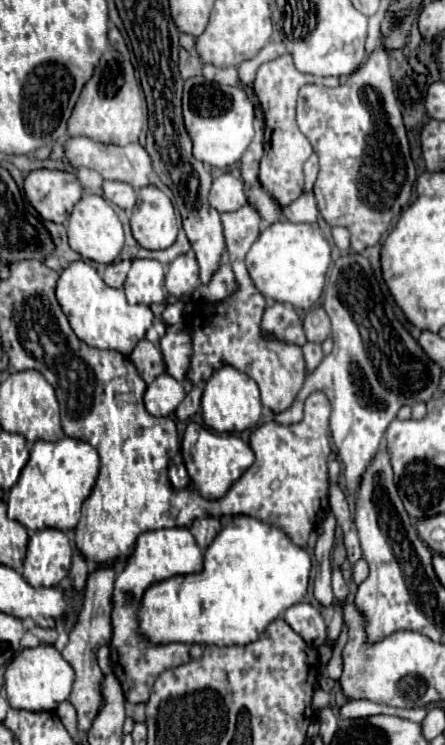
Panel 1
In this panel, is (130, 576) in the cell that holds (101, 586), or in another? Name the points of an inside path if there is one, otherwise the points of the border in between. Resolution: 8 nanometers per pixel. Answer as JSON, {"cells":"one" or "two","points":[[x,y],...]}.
{"cells":"two","points":[[109,645],[110,638],[112,638],[113,630],[113,626],[111,623],[111,599],[113,596],[113,587],[118,570]]}

